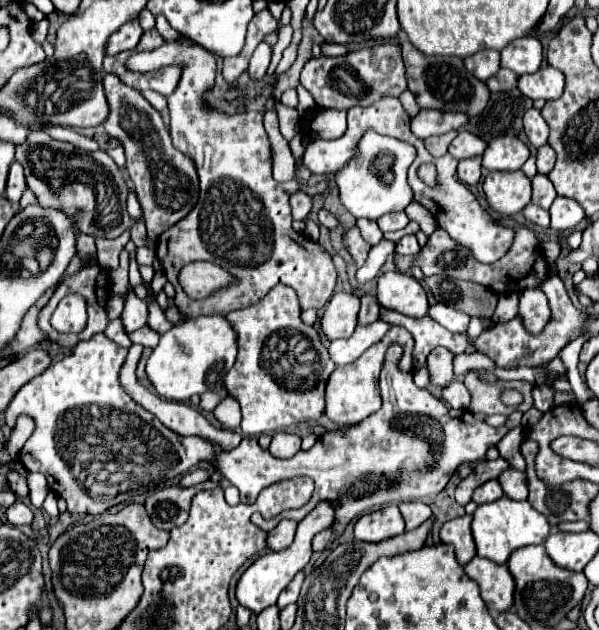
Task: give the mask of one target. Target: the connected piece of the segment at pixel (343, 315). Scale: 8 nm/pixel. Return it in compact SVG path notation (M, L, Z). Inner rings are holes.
M336 293L322 317L322 333L334 341L342 337L350 337L356 329L360 299L352 293Z

